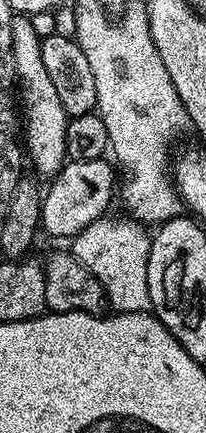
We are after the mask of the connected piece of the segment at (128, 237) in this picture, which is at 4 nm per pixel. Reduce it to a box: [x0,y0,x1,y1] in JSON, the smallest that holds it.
[72,215,151,313]

